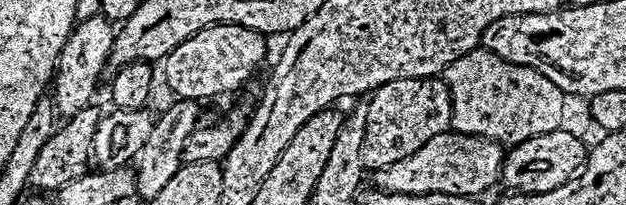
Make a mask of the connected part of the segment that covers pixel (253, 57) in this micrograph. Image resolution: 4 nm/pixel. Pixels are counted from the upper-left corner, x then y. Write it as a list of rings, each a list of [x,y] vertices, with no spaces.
[[[214,23],[212,27],[201,29],[193,37],[181,41],[162,60],[163,75],[167,83],[181,99],[204,101],[214,95],[223,95],[226,91],[235,91],[242,83],[251,79],[251,74],[263,63],[267,55],[268,40],[245,25]]]

